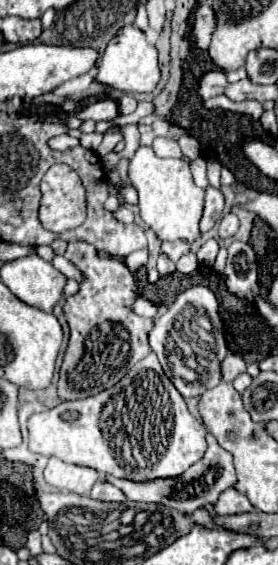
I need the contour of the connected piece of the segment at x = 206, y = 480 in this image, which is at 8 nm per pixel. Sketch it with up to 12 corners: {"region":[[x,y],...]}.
{"region":[[207,451],[181,477],[129,481],[105,475],[127,501],[187,517],[235,485],[233,457]]}

